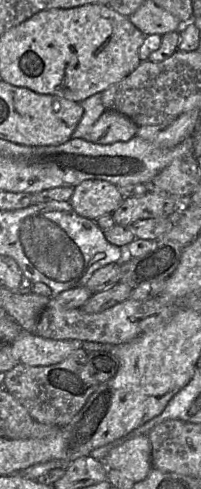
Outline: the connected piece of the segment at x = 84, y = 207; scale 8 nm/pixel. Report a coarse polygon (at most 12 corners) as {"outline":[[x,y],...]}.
{"outline":[[86,180],[70,204],[95,221],[112,215],[123,200],[117,186]]}

